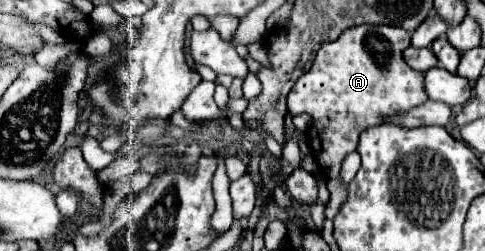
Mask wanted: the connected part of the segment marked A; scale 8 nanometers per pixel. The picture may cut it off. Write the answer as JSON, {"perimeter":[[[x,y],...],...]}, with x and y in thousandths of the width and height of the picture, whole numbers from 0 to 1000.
{"perimeter":[[[728,104],[691,167],[658,191],[641,279],[629,287],[596,367],[596,454],[612,462],[616,446],[633,446],[645,470],[633,558],[654,653],[678,717],[674,757],[682,789],[670,829],[674,876],[687,876],[715,797],[715,733],[699,725],[699,677],[707,629],[736,590],[740,534],[769,494],[786,494],[786,462],[839,446],[880,398],[872,295],[843,271],[827,223],[843,175],[847,135],[823,104]]]}

